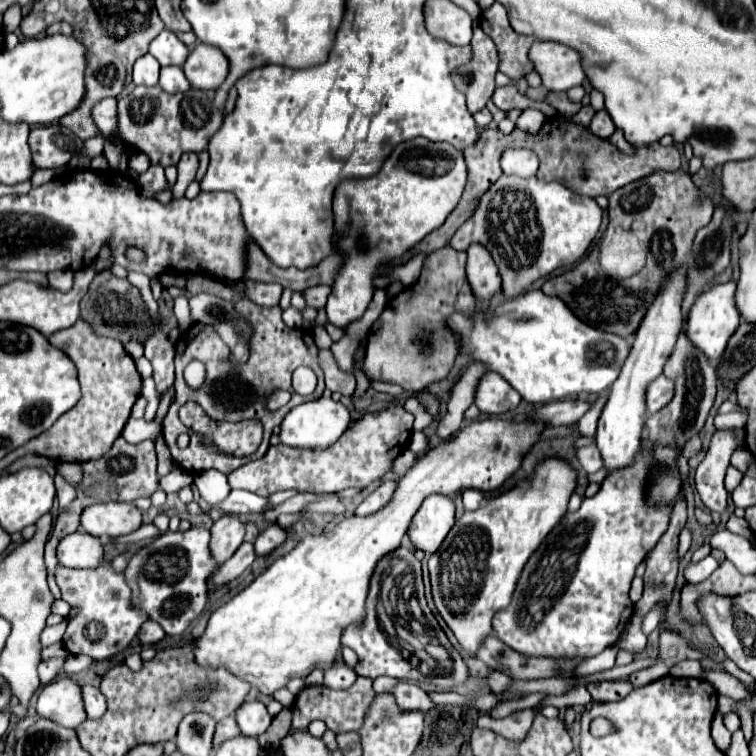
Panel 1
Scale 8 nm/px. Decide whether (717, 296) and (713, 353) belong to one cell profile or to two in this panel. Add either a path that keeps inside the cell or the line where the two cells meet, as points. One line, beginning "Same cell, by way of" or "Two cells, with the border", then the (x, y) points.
Same cell, by way of (715, 323), (706, 334)

